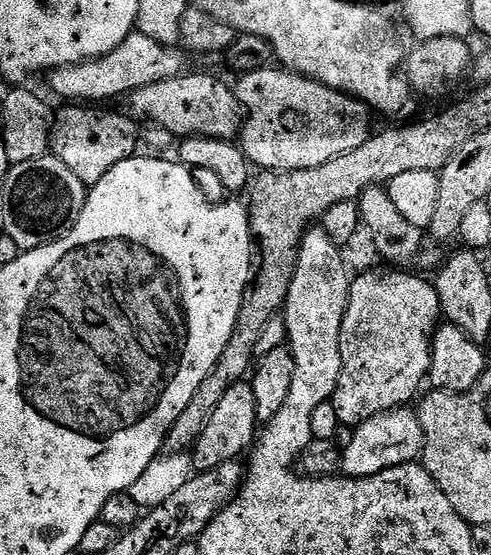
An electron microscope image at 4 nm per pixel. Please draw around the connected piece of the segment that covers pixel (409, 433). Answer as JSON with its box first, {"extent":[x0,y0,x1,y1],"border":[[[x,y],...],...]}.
{"extent":[341,408,424,478],"border":[[[410,408],[389,410],[377,414],[354,427],[352,444],[342,450],[341,473],[347,478],[367,478],[376,476],[388,468],[402,466],[406,462],[414,462],[421,455],[424,444],[424,432],[420,428],[417,413]]]}

